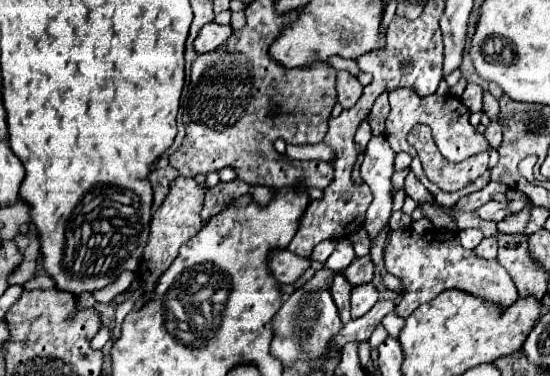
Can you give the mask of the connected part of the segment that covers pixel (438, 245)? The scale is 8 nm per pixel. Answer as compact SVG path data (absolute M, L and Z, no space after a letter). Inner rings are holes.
M412 228L392 230L384 248L384 262L386 262L386 270L396 278L400 278L404 286L400 304L396 306L396 314L400 318L408 318L420 304L430 302L442 290L448 288L458 288L476 294L480 298L500 302L502 308L508 306L508 302L514 302L518 298L518 290L510 274L496 260L484 260L476 256L472 250L464 250L460 246L458 234L450 230L432 228L424 234L418 234Z

